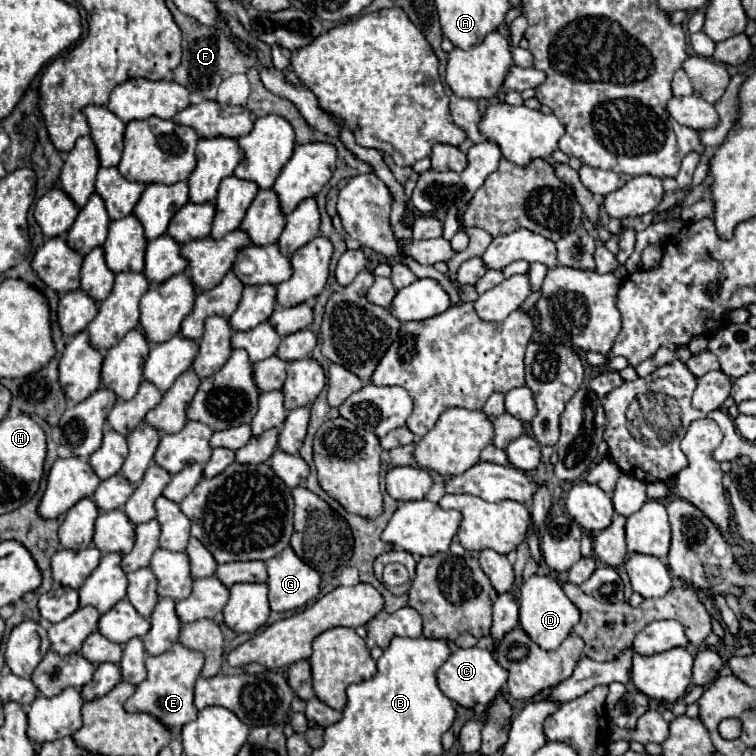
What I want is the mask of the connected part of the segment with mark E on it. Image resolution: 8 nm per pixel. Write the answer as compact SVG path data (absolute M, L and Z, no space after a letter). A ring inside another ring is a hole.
M176 642L170 650L158 656L146 656L148 676L144 682L138 684L132 698L126 700L124 708L128 712L148 712L156 716L162 724L170 726L172 730L182 730L186 722L192 722L198 714L194 706L194 682L200 676L204 666L204 654L198 650L188 650L180 642Z

